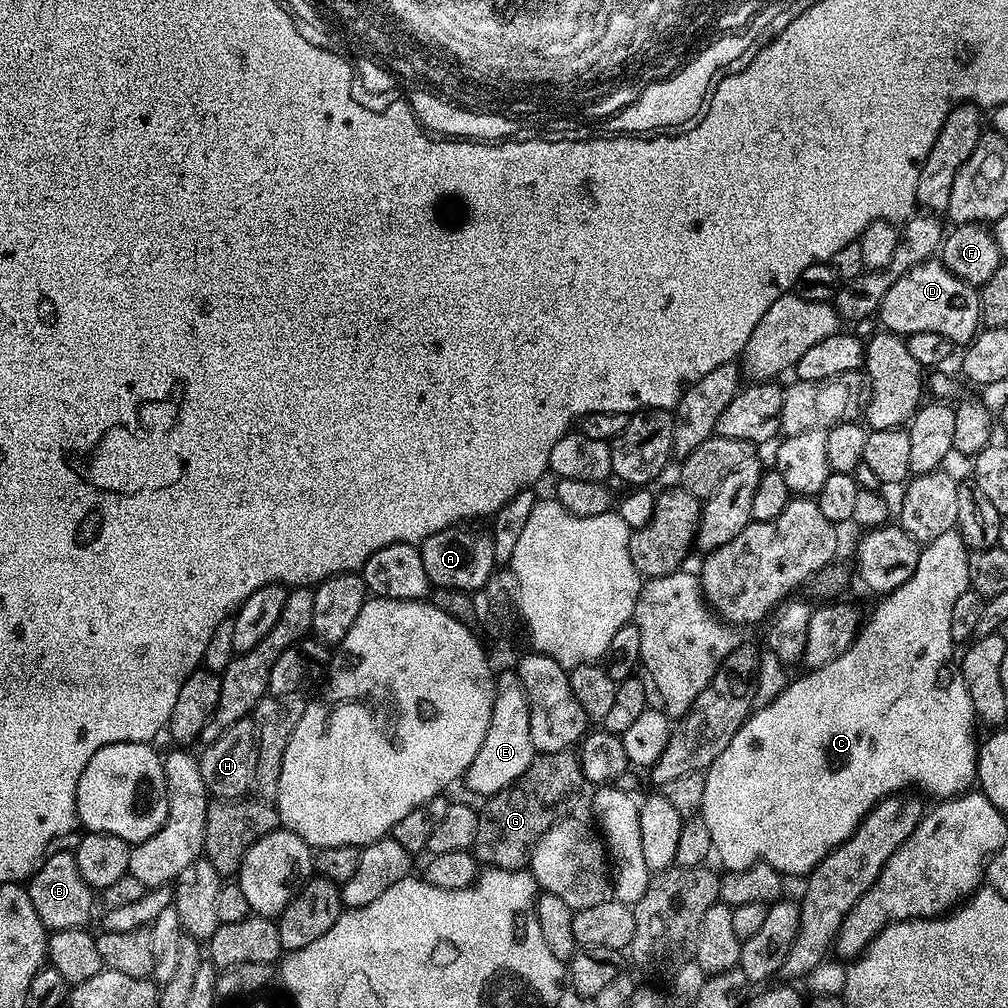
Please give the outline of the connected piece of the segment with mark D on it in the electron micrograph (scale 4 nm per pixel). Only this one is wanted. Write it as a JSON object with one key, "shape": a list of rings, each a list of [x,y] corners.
{"shape":[[[939,259],[924,260],[914,266],[906,274],[902,274],[886,290],[886,298],[882,298],[882,306],[878,313],[887,331],[907,338],[910,334],[925,332],[926,334],[942,334],[942,338],[952,341],[956,346],[967,346],[982,328],[980,319],[980,294],[962,282]]]}

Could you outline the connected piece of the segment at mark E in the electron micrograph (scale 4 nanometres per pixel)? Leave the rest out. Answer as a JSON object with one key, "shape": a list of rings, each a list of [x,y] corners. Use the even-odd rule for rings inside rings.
{"shape":[[[515,671],[499,673],[496,676],[496,697],[494,698],[494,714],[490,714],[490,730],[486,730],[486,738],[482,738],[482,746],[478,746],[478,754],[474,754],[474,762],[465,770],[462,777],[463,783],[468,783],[468,788],[479,798],[487,798],[506,790],[532,764],[537,755],[534,742],[530,742],[530,706],[526,702],[526,690],[521,686]]]}

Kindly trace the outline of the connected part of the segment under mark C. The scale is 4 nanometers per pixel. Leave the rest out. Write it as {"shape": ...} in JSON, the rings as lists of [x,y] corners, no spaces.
{"shape":[[[953,530],[942,534],[942,538],[934,538],[929,544],[923,545],[918,558],[918,566],[910,578],[898,590],[887,593],[884,600],[872,612],[872,617],[863,621],[862,627],[856,633],[851,648],[846,650],[834,662],[824,664],[820,668],[805,671],[800,676],[788,682],[785,688],[772,702],[764,707],[757,707],[749,716],[748,721],[740,727],[738,734],[730,738],[730,746],[718,754],[718,758],[706,770],[706,794],[702,815],[706,822],[706,830],[710,830],[712,851],[715,859],[720,859],[727,871],[746,870],[755,864],[768,864],[785,877],[807,877],[834,849],[846,838],[854,834],[856,827],[876,803],[883,800],[886,794],[900,794],[913,784],[921,793],[929,792],[932,798],[955,798],[961,792],[969,791],[976,778],[976,754],[978,751],[978,736],[972,733],[972,727],[978,724],[974,706],[970,702],[970,694],[964,685],[963,676],[957,674],[948,665],[954,645],[950,638],[950,610],[954,610],[954,602],[958,602],[958,594],[969,591],[968,586],[968,554],[960,540],[959,532]]]}

